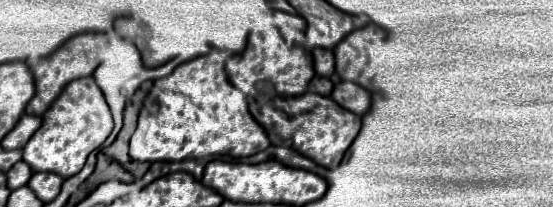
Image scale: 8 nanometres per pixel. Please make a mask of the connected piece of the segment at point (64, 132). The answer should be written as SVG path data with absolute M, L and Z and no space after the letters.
M82 77L64 87L60 97L42 115L42 127L24 147L24 161L32 171L54 171L68 179L82 169L86 157L98 149L112 131L110 107L92 77Z

